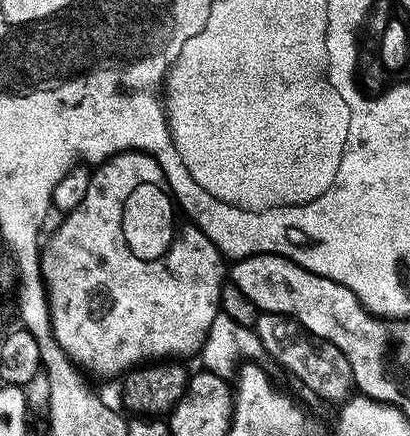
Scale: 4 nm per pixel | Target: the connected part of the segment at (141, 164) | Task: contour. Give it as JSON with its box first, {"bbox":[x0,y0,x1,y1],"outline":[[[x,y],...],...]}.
{"bbox":[40,151,223,377],"outline":[[[126,151],[100,162],[89,174],[87,196],[79,207],[68,210],[64,214],[65,222],[53,233],[45,253],[40,254],[41,272],[45,275],[45,284],[49,290],[49,310],[53,316],[55,339],[63,347],[63,351],[82,370],[90,374],[102,373],[105,377],[124,374],[126,371],[148,362],[150,359],[186,359],[194,353],[200,354],[204,347],[211,323],[221,305],[221,264],[223,258],[220,251],[207,239],[207,235],[199,226],[193,224],[175,204],[169,192],[169,184],[159,167],[159,163],[149,154],[140,151]]]}

